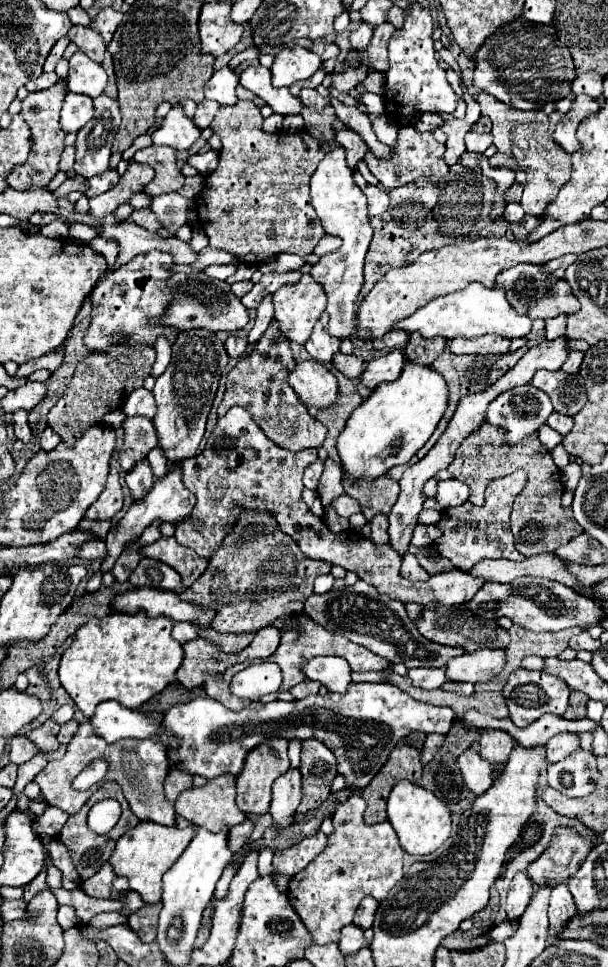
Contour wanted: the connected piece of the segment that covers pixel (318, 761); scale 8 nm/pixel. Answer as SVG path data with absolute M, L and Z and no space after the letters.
M317 738L303 742L301 750L301 782L303 782L303 800L297 812L307 812L319 808L323 800L331 794L331 780L337 776L333 752L321 744Z

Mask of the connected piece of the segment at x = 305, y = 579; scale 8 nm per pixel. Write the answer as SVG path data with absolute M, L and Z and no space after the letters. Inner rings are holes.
M241 510L233 532L211 556L207 572L197 584L181 592L181 598L213 608L215 618L211 628L217 632L253 632L281 616L303 612L305 600L313 594L313 580L319 574L329 574L331 568L333 566L323 560L309 560L303 556L297 544L279 530L271 514Z

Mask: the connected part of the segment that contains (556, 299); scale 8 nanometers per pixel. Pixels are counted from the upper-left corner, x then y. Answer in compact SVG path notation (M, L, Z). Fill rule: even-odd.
M559 280L551 286L551 290L547 292L545 298L541 298L531 310L529 310L529 318L531 320L549 320L549 318L555 318L559 314L573 314L573 312L579 312L581 304L579 300L573 296L569 284L565 280Z

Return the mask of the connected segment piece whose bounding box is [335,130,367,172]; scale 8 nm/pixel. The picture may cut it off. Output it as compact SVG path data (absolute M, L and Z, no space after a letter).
M341 130L341 132L337 132L335 140L345 148L347 166L355 172L357 170L357 162L363 160L363 156L367 152L363 138L357 132L353 132L353 130Z

